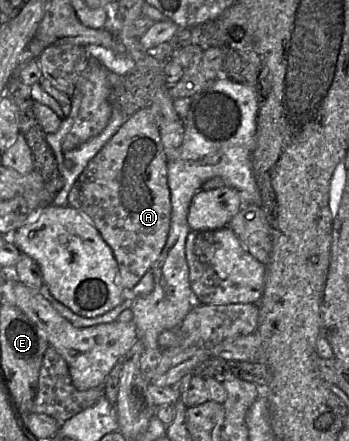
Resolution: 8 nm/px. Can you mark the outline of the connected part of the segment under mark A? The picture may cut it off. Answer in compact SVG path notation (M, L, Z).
M151 106L141 108L129 116L116 134L88 163L69 191L68 202L93 223L112 249L118 266L119 283L127 293L147 271L151 270L165 246L171 222L166 154Z

